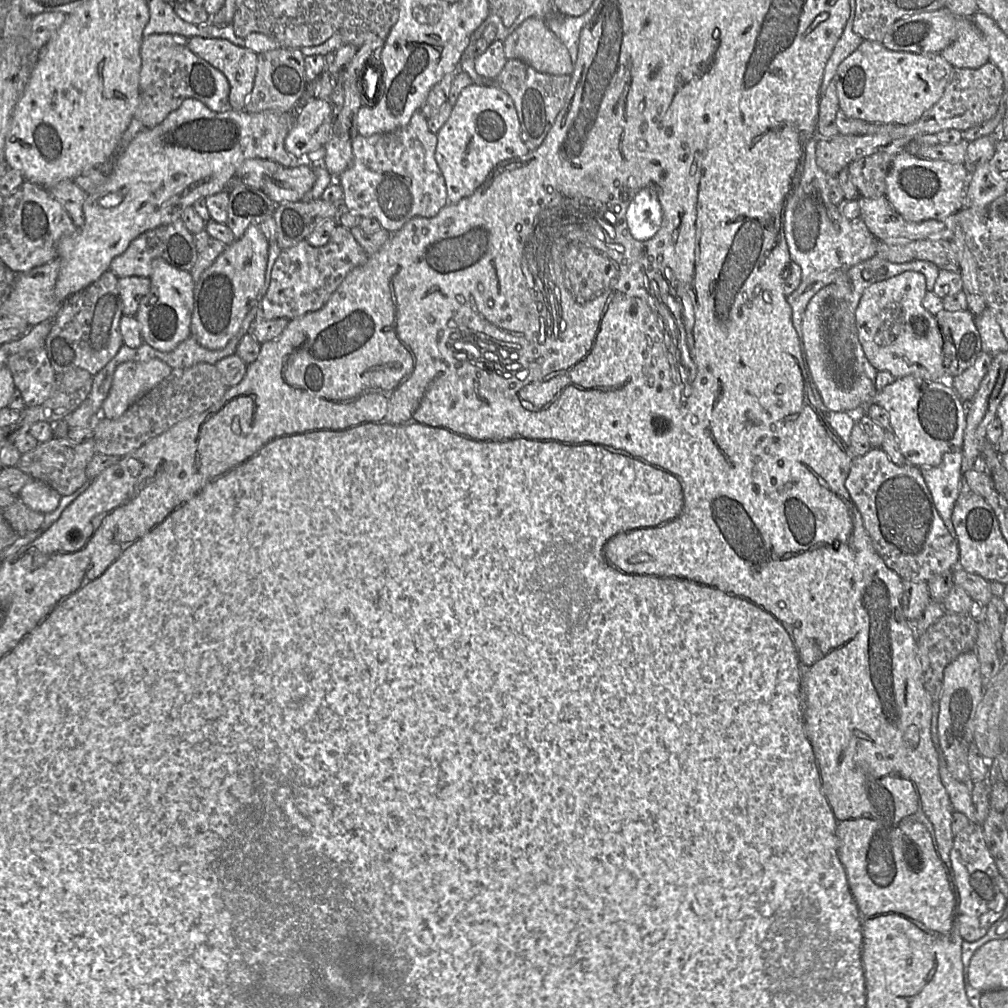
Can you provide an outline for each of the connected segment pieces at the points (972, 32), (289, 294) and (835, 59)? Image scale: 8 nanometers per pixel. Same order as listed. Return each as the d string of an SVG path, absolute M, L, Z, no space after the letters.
M970 19L959 21L959 35L940 52L953 68L978 69L989 61L989 44Z
M337 224L329 241L314 247L307 240L281 251L271 273L271 281L262 298L256 318L293 320L323 307L348 273L364 264L367 253L359 245L351 230Z
M850 16L840 39L826 63L820 86L820 98L829 84L834 83L834 77L840 63L864 42L864 39L853 31L853 20L854 16Z

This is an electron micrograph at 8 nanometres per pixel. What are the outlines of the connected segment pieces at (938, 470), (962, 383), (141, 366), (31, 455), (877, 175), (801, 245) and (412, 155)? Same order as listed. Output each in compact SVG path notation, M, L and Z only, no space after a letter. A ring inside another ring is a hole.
M962 452L945 453L939 465L920 468L920 472L930 490L935 507L950 534L956 538L951 520L955 502L960 493L962 479Z
M981 352L975 363L966 369L961 375L951 378L945 375L941 384L951 386L967 407L975 396L988 368L993 360L993 356Z
M157 358L121 363L115 369L110 391L101 407L100 417L119 418L171 371L172 368L168 364Z
M52 437L39 443L36 448L21 455L16 467L35 480L42 481L55 489L61 496L74 493L87 480L87 465L95 454L95 441L73 442L67 437Z
M889 146L885 151L861 158L847 166L850 179L860 196L885 196L886 177L895 156L900 151L904 151L903 147Z
M816 128L816 136L814 138L812 138L811 140L808 141L808 143L805 146L805 158L804 158L804 165L802 167L801 173L799 175L798 181L795 185L795 187L792 190L791 195L789 196L787 202L786 202L786 208L784 210L783 216L782 216L782 222L783 222L783 231L784 231L784 236L785 236L785 240L787 243L787 247L788 247L788 251L789 251L789 255L790 258L793 262L797 263L800 268L801 268L801 282L800 285L798 286L798 288L789 296L787 296L787 303L789 304L789 306L791 307L791 318L792 318L792 324L793 327L797 333L798 339L802 340L802 323L803 323L803 317L804 317L804 313L806 310L806 307L809 303L809 301L811 300L811 298L822 288L834 283L836 281L837 278L839 278L841 275L844 275L847 273L847 271L852 268L853 266L866 261L868 259L870 259L871 257L873 257L874 255L876 255L877 252L877 246L878 246L878 239L869 231L869 229L867 228L867 226L865 225L864 221L858 217L855 218L853 220L849 220L846 217L844 217L840 211L839 208L834 205L831 201L830 201L830 197L829 197L829 184L828 184L828 180L829 180L829 176L819 168L819 166L816 163L816 158L815 158L815 151L816 151L816 144L818 141L818 137L817 137L817 128Z
M420 110L413 113L407 125L395 131L368 137L358 134L352 143L353 161L336 179L343 189L345 211L361 217L376 218L381 227L391 234L400 230L413 217L436 216L448 203L445 179L435 160L436 146L437 134L429 130L427 118Z

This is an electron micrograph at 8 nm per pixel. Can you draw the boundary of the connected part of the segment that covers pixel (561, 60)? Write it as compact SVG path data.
M530 17L519 25L504 41L506 59L519 59L536 71L550 75L571 75L574 63L565 45L547 26L545 18Z

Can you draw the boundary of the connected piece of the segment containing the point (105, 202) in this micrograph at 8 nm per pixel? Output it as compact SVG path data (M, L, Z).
M187 98L160 124L137 133L117 159L112 173L87 194L82 206L84 225L59 241L56 259L60 261L60 271L54 289L55 297L64 302L72 294L98 280L110 269L111 261L121 255L136 237L180 219L186 207L192 206L198 199L226 190L226 184L245 160L266 159L284 167L297 167L304 163L305 159L288 153L284 145L294 121L293 111L248 112L230 108L215 112L198 99Z

